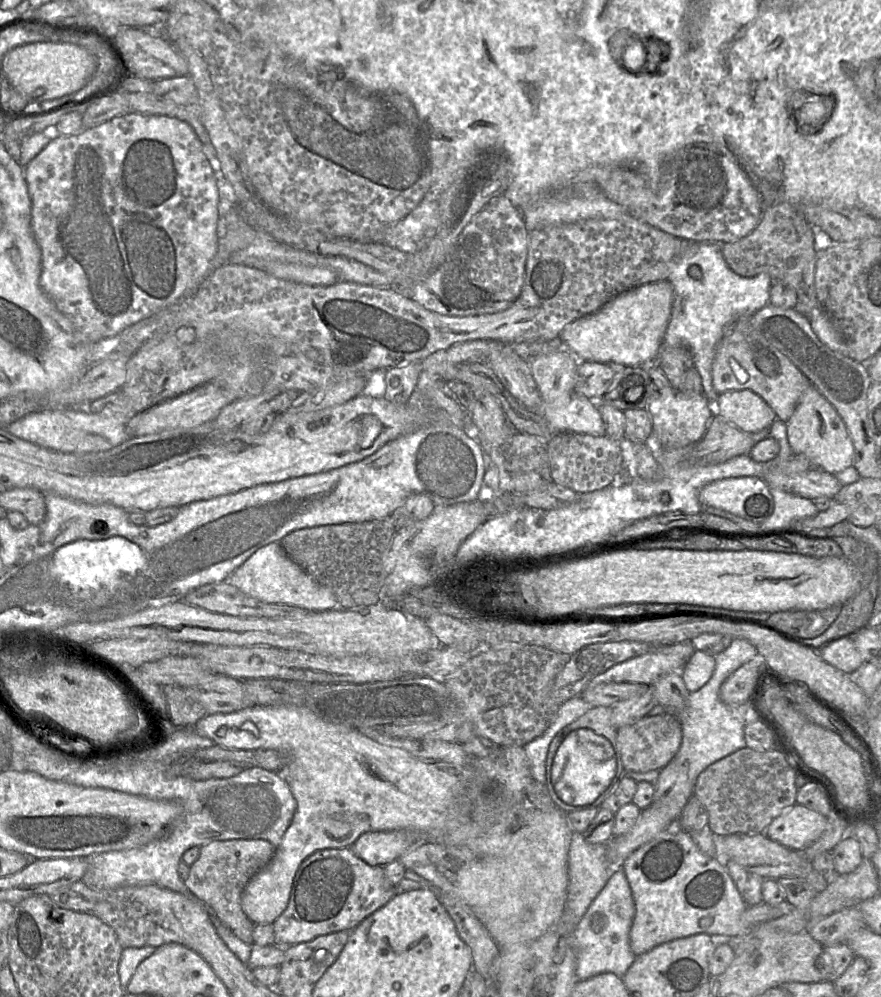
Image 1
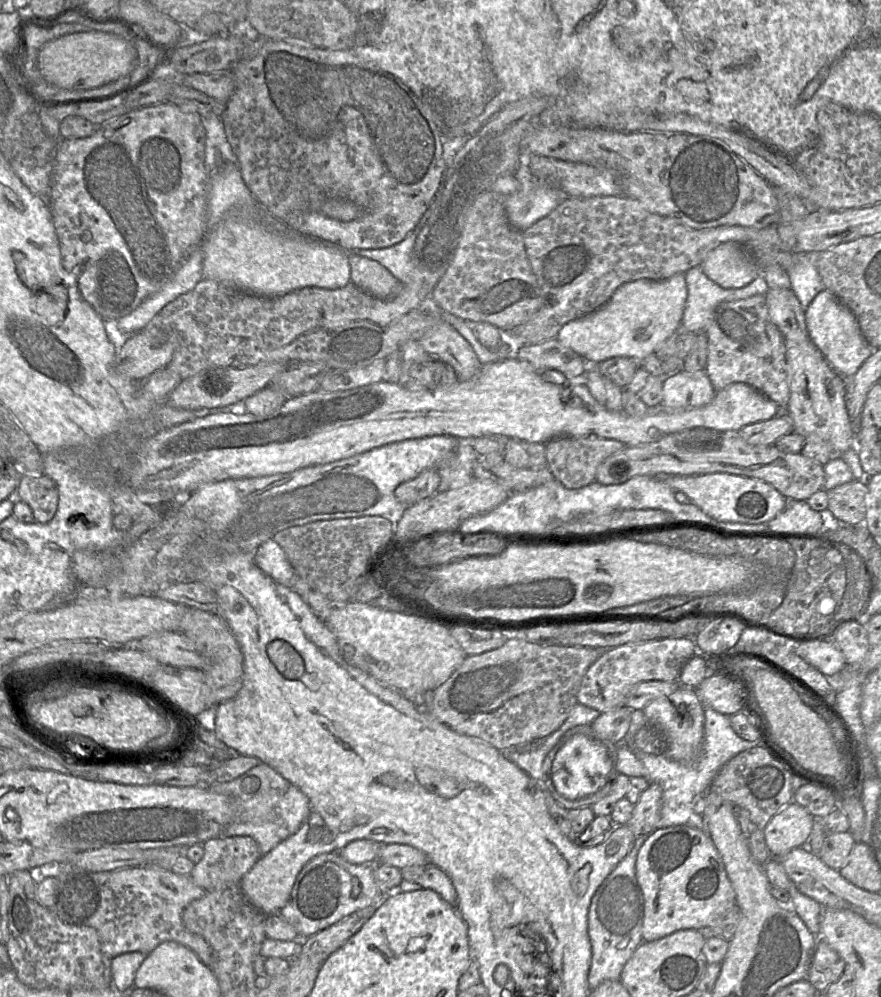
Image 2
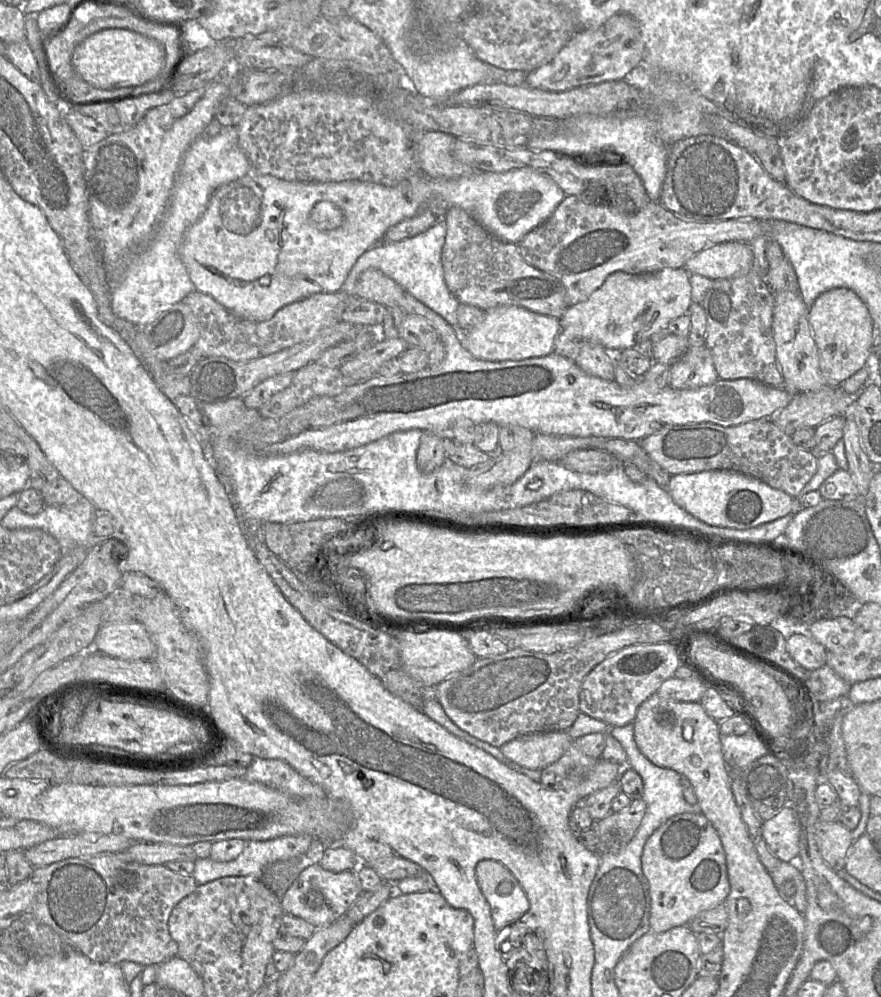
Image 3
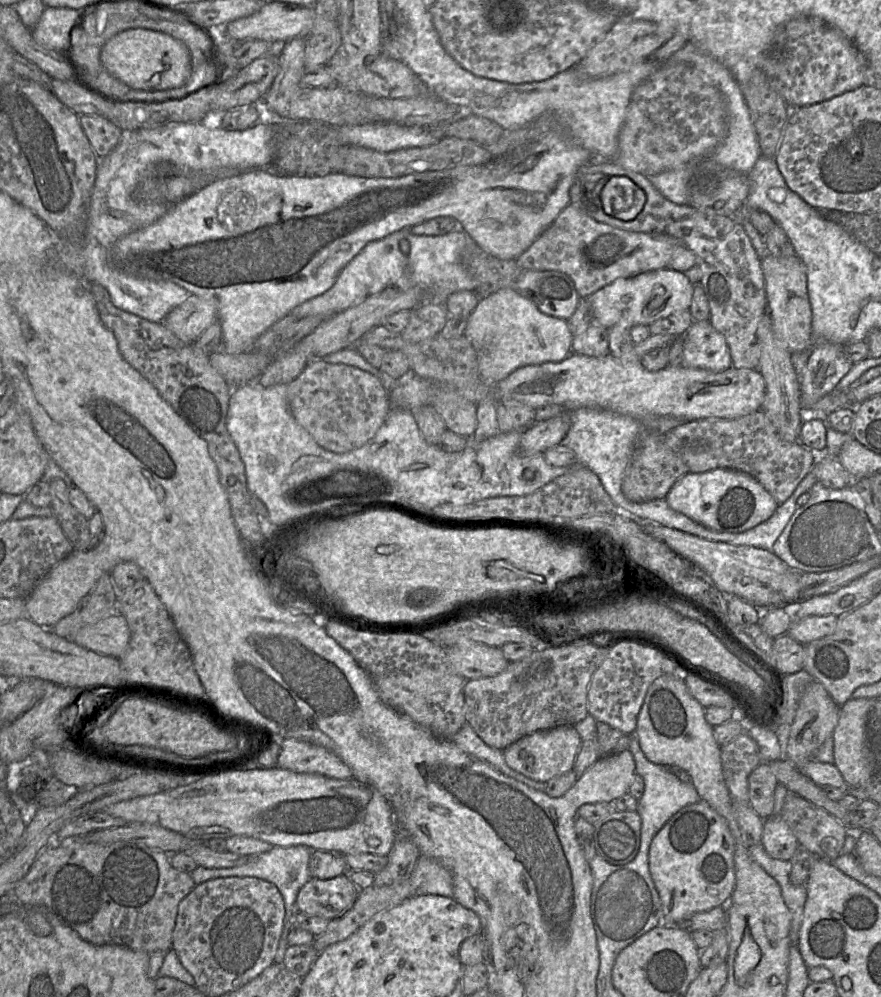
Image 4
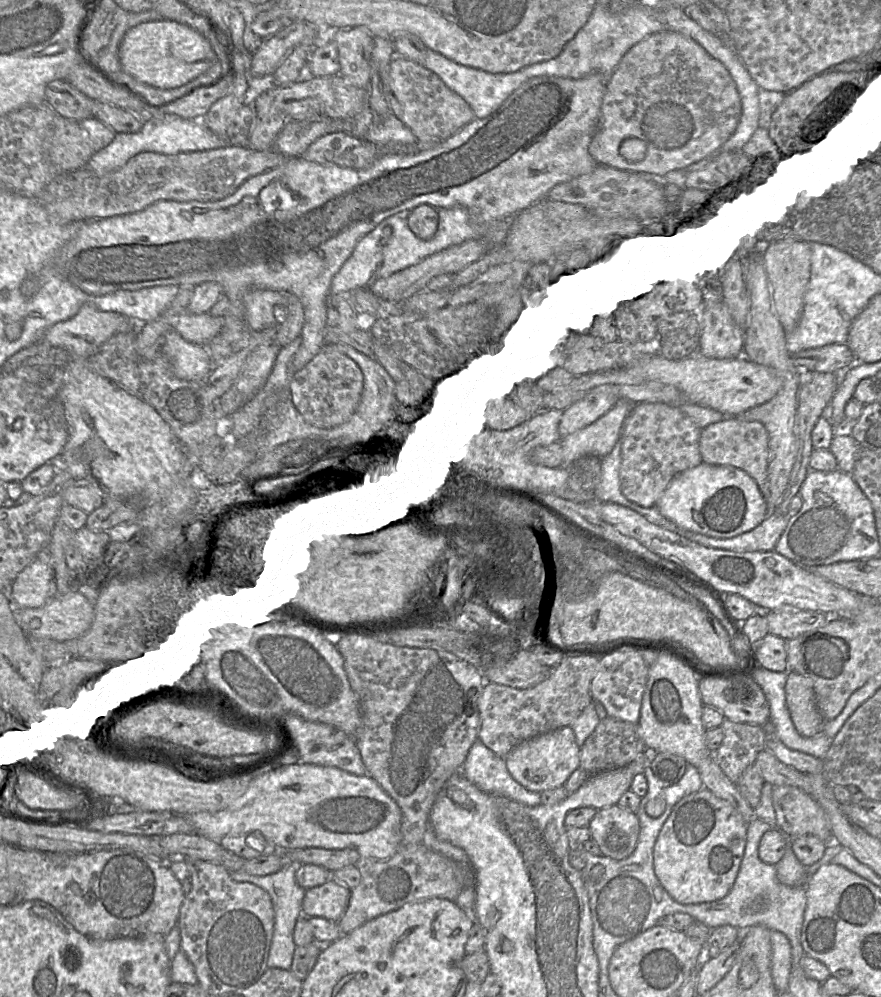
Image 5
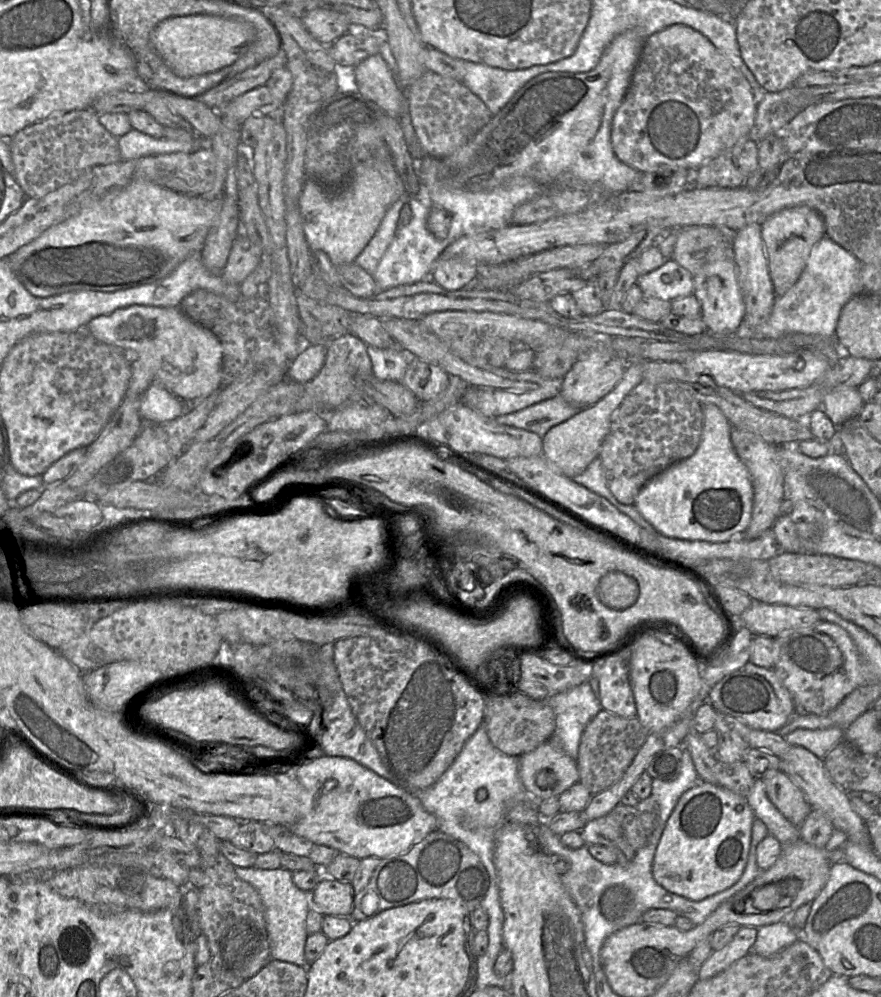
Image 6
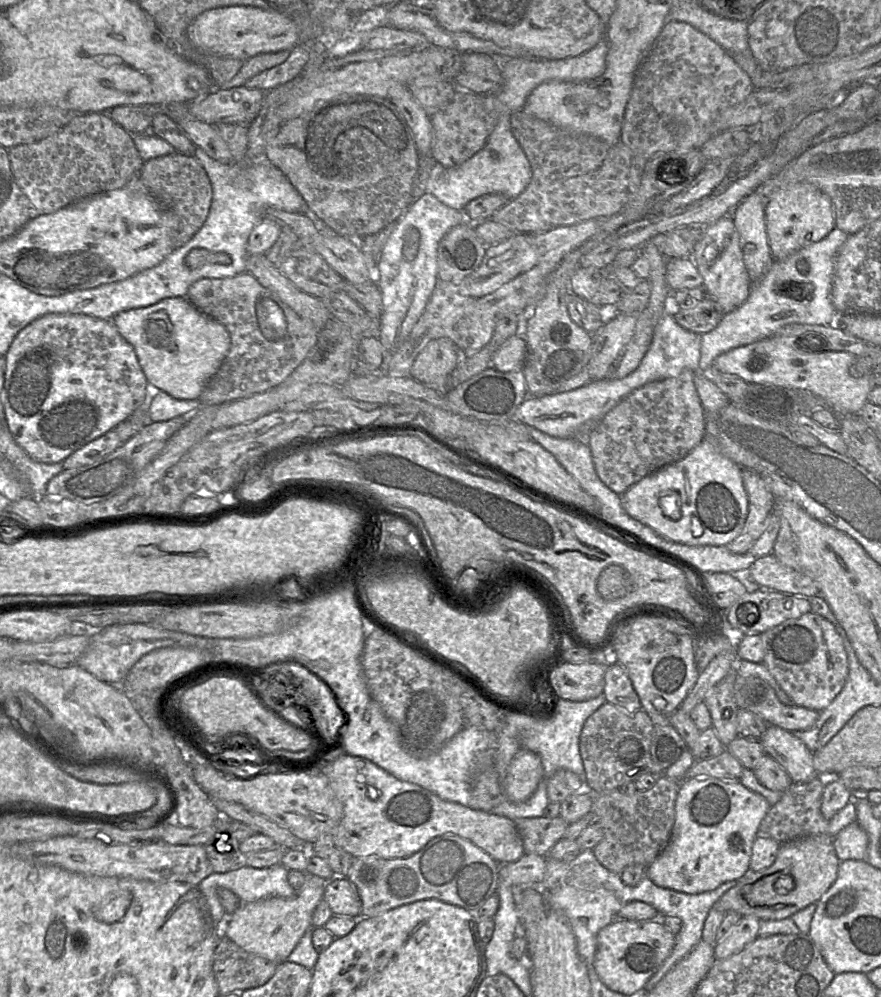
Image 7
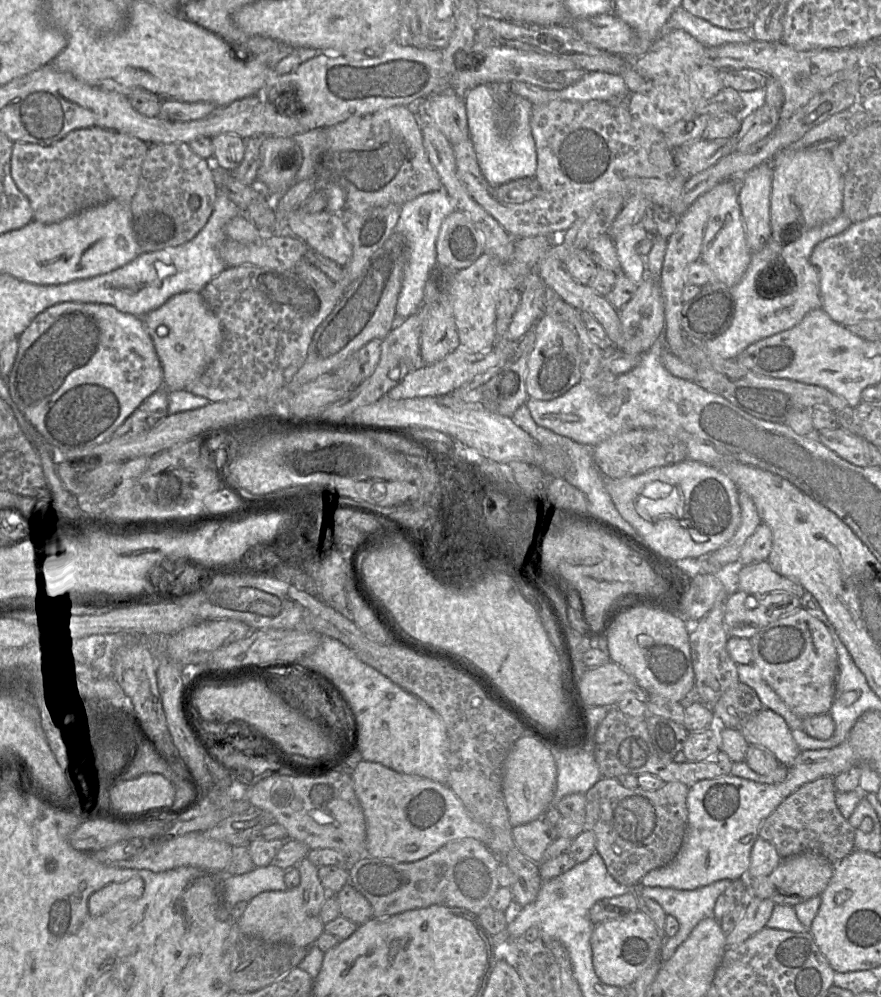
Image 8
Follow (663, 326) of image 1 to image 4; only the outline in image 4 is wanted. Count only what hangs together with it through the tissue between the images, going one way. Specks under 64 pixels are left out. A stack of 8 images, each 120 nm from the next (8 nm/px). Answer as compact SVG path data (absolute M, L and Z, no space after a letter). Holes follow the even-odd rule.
M663 268L621 277L598 289L588 297L593 321L605 329L620 326L627 330L635 325L649 326L670 315L688 310L693 296L693 284L680 271Z

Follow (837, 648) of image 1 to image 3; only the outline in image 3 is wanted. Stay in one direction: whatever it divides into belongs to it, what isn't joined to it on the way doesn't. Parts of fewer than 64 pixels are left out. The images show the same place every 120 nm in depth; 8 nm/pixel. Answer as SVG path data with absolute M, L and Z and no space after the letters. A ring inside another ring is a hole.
M788 633L786 650L806 670L813 671L826 665L827 650L808 633Z

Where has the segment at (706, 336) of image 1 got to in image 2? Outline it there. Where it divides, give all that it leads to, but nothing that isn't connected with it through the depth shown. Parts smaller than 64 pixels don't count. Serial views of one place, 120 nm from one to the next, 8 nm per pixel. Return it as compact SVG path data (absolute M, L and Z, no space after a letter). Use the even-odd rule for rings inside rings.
M700 266L685 273L687 299L681 326L691 333L706 332L715 308L723 301L736 301L754 295L765 295L769 290L767 282L760 273L746 286L723 288L710 280Z

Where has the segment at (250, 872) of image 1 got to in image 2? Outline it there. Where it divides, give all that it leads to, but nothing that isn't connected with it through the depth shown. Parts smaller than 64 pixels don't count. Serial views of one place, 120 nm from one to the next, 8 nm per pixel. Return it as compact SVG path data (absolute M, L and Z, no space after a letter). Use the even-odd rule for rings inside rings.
M220 836L203 844L204 855L190 873L192 880L205 892L218 891L239 885L242 878L261 859L257 842L247 836Z

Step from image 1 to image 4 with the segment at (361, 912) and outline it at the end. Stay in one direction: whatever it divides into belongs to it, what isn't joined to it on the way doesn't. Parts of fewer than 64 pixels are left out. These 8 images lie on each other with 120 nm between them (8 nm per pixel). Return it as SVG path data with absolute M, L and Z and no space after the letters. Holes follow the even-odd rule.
M348 873L331 879L310 878L296 898L296 910L311 916L333 920L355 903L359 889Z

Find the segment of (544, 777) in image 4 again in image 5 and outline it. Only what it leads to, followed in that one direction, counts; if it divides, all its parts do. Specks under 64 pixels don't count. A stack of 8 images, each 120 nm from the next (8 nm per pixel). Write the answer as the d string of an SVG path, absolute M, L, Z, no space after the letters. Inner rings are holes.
M566 726L524 741L504 760L509 773L519 784L541 793L564 786L570 775L580 767L580 749L572 728Z

